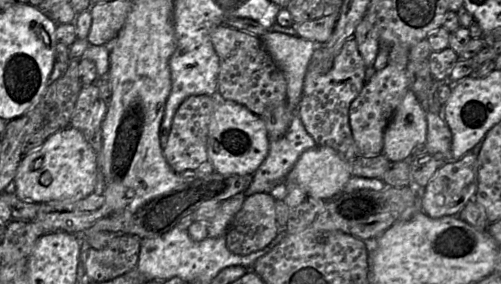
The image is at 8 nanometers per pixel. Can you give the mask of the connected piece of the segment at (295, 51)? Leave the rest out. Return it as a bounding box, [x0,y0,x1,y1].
[261,30,317,110]

